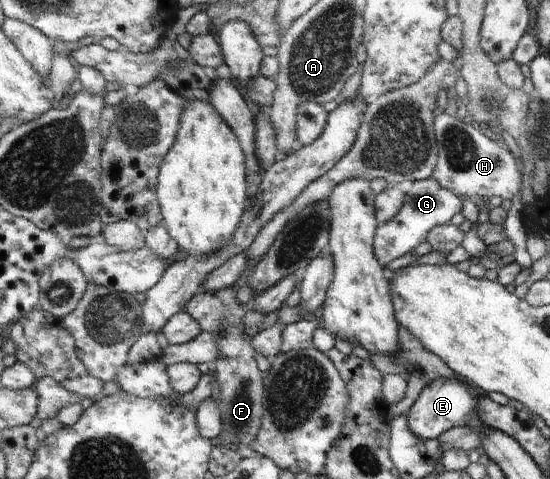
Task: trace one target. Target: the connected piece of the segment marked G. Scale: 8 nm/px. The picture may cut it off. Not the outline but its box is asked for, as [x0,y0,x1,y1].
[372,177,463,269]

